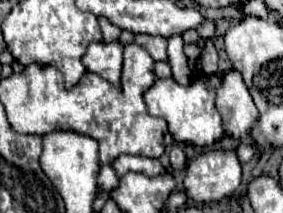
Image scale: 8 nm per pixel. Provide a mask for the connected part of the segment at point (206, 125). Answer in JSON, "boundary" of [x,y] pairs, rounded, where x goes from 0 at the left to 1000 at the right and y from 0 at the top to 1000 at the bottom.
{"boundary":[[[710,347],[675,376],[668,404],[640,404],[611,366],[555,366],[548,394],[505,441],[512,488],[527,507],[534,545],[562,545],[590,573],[597,629],[618,667],[682,676],[703,695],[746,685],[767,667],[767,648],[788,638],[781,601],[781,545],[760,507],[760,432],[781,404],[781,366],[767,347]]]}

